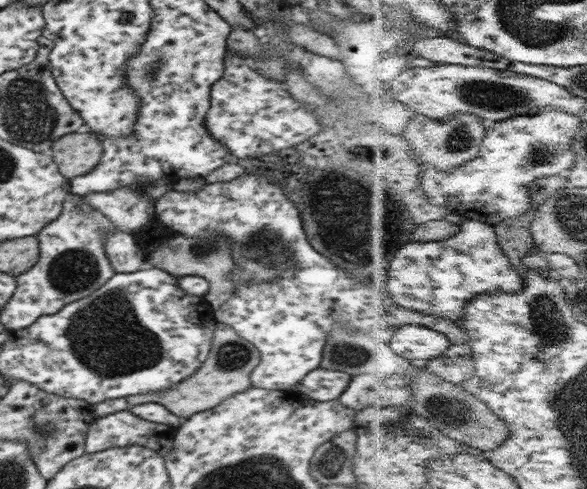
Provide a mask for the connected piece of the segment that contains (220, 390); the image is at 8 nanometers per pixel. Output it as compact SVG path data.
M217 323L208 358L202 363L200 370L183 380L182 384L178 384L176 388L169 388L168 392L149 392L148 394L127 396L126 402L130 405L150 402L163 404L179 418L190 418L192 414L214 408L228 396L248 390L251 387L251 372L260 362L260 357L258 349L238 336L232 327L224 323Z

